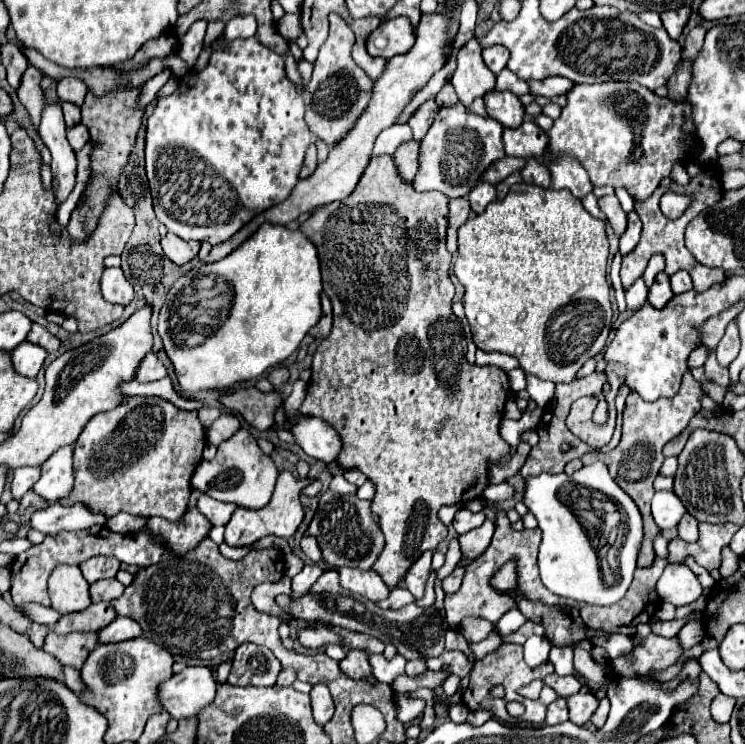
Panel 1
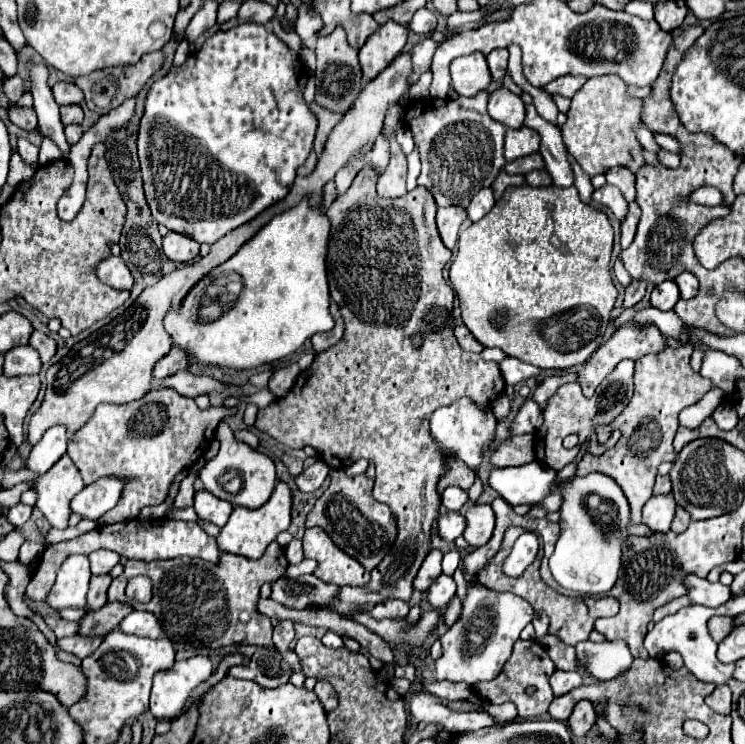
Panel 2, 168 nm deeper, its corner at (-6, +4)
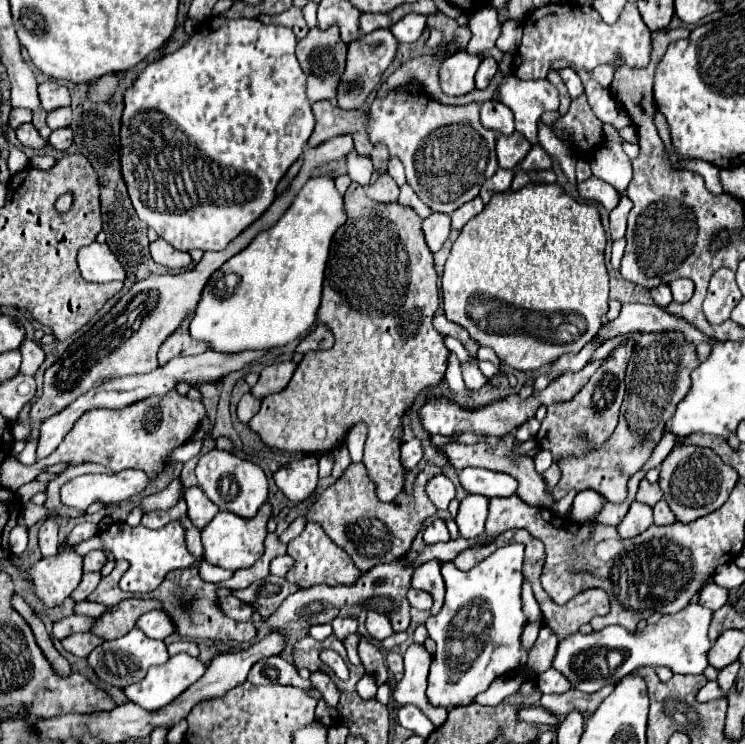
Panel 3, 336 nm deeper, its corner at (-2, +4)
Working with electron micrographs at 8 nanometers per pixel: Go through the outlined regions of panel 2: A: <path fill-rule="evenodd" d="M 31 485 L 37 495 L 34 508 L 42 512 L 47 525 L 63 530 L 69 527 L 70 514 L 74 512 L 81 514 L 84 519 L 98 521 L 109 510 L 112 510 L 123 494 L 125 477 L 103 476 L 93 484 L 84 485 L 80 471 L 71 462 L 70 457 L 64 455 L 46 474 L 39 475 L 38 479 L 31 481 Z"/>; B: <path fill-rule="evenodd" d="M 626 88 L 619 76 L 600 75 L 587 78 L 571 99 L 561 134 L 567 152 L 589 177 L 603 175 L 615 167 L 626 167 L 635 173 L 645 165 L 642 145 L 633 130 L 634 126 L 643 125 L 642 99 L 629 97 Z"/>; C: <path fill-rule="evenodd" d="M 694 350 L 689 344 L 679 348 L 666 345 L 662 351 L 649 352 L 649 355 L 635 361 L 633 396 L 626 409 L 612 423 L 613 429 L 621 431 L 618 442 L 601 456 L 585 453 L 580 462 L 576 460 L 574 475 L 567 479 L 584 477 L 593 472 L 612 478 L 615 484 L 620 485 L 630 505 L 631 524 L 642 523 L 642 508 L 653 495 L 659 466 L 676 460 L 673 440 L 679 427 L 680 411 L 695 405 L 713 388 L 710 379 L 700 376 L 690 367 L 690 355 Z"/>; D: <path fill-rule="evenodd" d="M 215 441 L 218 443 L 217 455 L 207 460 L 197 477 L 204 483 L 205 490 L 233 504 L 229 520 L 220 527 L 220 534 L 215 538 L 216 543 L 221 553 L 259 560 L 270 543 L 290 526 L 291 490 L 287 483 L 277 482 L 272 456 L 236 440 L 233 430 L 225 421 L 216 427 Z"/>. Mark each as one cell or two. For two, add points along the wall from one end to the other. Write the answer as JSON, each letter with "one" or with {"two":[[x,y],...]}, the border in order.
{"A":{"two":[[85,485],[70,501],[70,509],[73,512]]},"B":"one","C":"one","D":{"two":[[277,482],[269,498],[258,507],[233,506]]}}

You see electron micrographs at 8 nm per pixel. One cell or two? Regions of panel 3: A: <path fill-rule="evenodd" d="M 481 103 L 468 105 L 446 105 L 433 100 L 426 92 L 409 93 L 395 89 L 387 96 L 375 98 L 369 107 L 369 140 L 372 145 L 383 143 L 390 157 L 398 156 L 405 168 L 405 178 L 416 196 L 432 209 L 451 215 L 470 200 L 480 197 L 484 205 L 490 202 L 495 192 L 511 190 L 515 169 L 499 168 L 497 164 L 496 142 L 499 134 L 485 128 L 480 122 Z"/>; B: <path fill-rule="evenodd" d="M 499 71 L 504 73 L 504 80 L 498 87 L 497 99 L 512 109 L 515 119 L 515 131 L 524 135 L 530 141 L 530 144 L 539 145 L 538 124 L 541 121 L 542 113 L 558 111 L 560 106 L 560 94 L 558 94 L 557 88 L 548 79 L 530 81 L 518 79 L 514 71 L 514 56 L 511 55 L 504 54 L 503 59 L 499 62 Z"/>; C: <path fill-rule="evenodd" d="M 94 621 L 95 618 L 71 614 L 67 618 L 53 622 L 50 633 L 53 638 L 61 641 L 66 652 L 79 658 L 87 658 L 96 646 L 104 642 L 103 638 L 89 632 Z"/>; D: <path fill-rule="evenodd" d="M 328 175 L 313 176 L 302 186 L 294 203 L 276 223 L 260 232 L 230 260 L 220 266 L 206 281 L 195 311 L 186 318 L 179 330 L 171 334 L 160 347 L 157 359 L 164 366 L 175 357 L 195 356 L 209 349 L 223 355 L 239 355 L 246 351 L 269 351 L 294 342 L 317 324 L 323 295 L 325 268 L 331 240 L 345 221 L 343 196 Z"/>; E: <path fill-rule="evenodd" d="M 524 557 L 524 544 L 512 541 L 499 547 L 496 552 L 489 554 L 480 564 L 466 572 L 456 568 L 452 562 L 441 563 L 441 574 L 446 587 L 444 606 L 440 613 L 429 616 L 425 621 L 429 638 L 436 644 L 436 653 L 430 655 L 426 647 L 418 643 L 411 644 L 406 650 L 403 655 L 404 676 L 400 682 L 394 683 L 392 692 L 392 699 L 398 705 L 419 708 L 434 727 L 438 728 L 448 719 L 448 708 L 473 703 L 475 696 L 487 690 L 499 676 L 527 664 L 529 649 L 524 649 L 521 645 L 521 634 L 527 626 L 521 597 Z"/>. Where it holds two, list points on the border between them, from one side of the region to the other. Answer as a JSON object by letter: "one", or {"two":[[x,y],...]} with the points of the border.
{"A":{"two":[[499,168],[480,187],[479,196]]},"B":"one","C":{"two":[[88,631],[75,632],[67,635],[61,641]]},"D":{"two":[[193,313],[188,322],[188,333],[194,339],[204,342],[207,348]]},"E":{"two":[[433,655],[429,665],[425,693],[431,703],[442,705],[446,709]]}}

